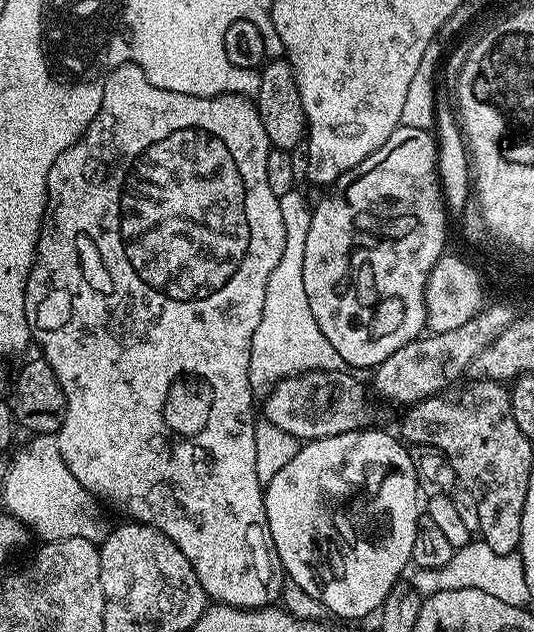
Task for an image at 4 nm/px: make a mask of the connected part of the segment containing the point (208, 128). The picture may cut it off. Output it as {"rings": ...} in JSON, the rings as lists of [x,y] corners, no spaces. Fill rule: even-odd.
{"rings":[[[128,63],[128,64],[126,64],[126,65],[119,65],[119,66],[117,66],[117,67],[116,67],[116,68],[115,68],[115,69],[112,69],[112,70],[110,70],[110,72],[108,72],[108,74],[107,74],[107,76],[106,76],[106,77],[104,77],[104,79],[103,79],[103,94],[102,94],[102,95],[101,95],[101,107],[100,107],[100,108],[99,108],[99,110],[98,110],[98,111],[97,111],[97,115],[96,115],[96,116],[95,116],[95,118],[94,118],[94,119],[93,119],[93,123],[89,123],[89,127],[88,127],[88,128],[87,128],[87,130],[86,130],[86,131],[85,131],[85,132],[83,132],[83,134],[82,134],[82,135],[81,135],[81,139],[77,139],[77,140],[76,140],[76,141],[75,141],[75,143],[74,143],[74,145],[70,145],[70,146],[69,146],[69,148],[68,148],[68,149],[66,149],[66,150],[65,150],[65,151],[61,151],[61,155],[57,155],[57,159],[56,159],[56,160],[55,160],[55,162],[54,162],[54,163],[53,163],[53,167],[49,167],[49,175],[48,175],[48,176],[47,176],[47,212],[46,212],[46,214],[45,214],[45,216],[44,216],[44,219],[43,219],[43,229],[42,229],[42,231],[40,231],[40,233],[39,233],[39,242],[38,242],[38,243],[37,243],[37,247],[36,247],[36,248],[35,248],[35,261],[34,261],[34,262],[33,262],[33,264],[32,264],[32,265],[31,265],[31,274],[30,274],[30,275],[29,275],[29,279],[28,279],[28,280],[27,280],[27,286],[26,286],[26,287],[25,287],[25,315],[26,315],[26,316],[27,316],[27,322],[28,322],[28,323],[29,323],[29,327],[30,327],[30,328],[31,328],[31,336],[32,336],[32,338],[33,338],[33,341],[34,341],[34,344],[35,344],[35,345],[36,345],[36,346],[37,346],[37,345],[38,345],[38,344],[39,344],[39,349],[40,349],[40,350],[39,350],[39,349],[38,349],[38,352],[39,352],[39,353],[40,353],[40,354],[41,354],[41,356],[42,356],[42,358],[43,358],[43,360],[45,360],[45,361],[47,361],[47,362],[48,362],[48,363],[49,363],[49,367],[53,367],[53,375],[57,375],[57,383],[61,383],[61,391],[62,391],[62,392],[63,392],[63,394],[64,394],[64,395],[65,395],[65,399],[66,399],[66,400],[67,400],[67,402],[66,402],[66,403],[65,403],[65,419],[64,419],[64,420],[63,420],[63,422],[62,422],[62,423],[61,423],[61,427],[60,427],[60,428],[59,428],[59,432],[58,432],[58,434],[57,434],[57,440],[58,440],[58,443],[59,443],[59,447],[60,447],[60,451],[61,451],[61,457],[63,457],[63,459],[64,459],[64,461],[65,461],[65,465],[66,465],[66,466],[67,466],[67,467],[69,467],[69,471],[71,471],[71,472],[72,472],[72,473],[73,473],[73,476],[74,476],[74,478],[75,478],[75,479],[77,479],[77,482],[78,482],[78,483],[79,483],[79,484],[80,484],[80,485],[81,485],[81,487],[83,487],[83,488],[85,488],[85,489],[87,489],[87,492],[88,492],[88,493],[90,493],[90,494],[92,494],[92,495],[94,495],[94,496],[95,496],[95,497],[96,497],[96,498],[99,498],[99,499],[102,499],[102,497],[104,497],[104,499],[105,499],[105,500],[107,500],[107,501],[112,501],[112,503],[113,503],[113,504],[115,504],[115,505],[116,505],[116,507],[117,507],[117,508],[119,508],[119,509],[120,509],[120,511],[121,511],[121,512],[123,512],[123,513],[128,513],[128,515],[129,515],[129,516],[131,516],[131,517],[128,517],[128,518],[130,518],[130,520],[131,520],[131,521],[132,521],[132,522],[135,522],[135,523],[138,523],[138,524],[141,524],[141,525],[151,525],[151,526],[152,526],[152,527],[154,527],[154,529],[156,529],[156,530],[157,530],[157,531],[161,531],[161,532],[162,532],[162,533],[164,533],[164,535],[165,535],[165,536],[167,536],[167,537],[168,537],[168,538],[169,538],[169,539],[173,539],[173,543],[177,543],[177,547],[181,547],[181,555],[185,555],[185,559],[189,559],[189,563],[190,563],[190,564],[191,564],[191,566],[192,566],[192,567],[193,567],[193,571],[197,571],[197,579],[201,579],[201,587],[205,587],[205,591],[206,591],[206,592],[207,592],[207,596],[208,596],[208,598],[210,598],[210,600],[211,600],[211,601],[212,601],[212,602],[215,602],[215,603],[218,603],[218,604],[220,604],[220,605],[231,605],[231,606],[233,606],[233,608],[234,608],[234,609],[265,609],[265,608],[268,608],[268,606],[270,606],[270,605],[271,605],[271,604],[272,604],[272,602],[274,602],[274,601],[271,601],[271,600],[273,600],[273,599],[274,599],[274,597],[275,597],[275,600],[276,600],[276,597],[277,597],[277,594],[278,594],[278,593],[279,593],[279,592],[280,592],[280,589],[281,589],[281,585],[280,585],[280,582],[278,582],[278,583],[277,583],[277,582],[275,582],[275,569],[276,569],[276,573],[277,573],[277,565],[276,565],[276,562],[275,562],[275,561],[274,561],[274,560],[273,560],[273,546],[272,546],[272,543],[271,543],[271,532],[270,532],[270,531],[269,531],[269,523],[268,523],[268,522],[267,522],[267,516],[266,516],[266,515],[265,515],[265,499],[264,499],[264,498],[263,498],[263,491],[264,491],[264,488],[265,488],[265,486],[264,486],[264,485],[263,485],[263,484],[262,484],[262,483],[261,483],[261,482],[259,482],[259,480],[258,480],[258,479],[257,479],[257,439],[256,439],[256,438],[255,438],[255,426],[256,426],[256,424],[257,424],[257,405],[256,405],[256,402],[255,402],[255,405],[254,405],[254,403],[253,403],[253,402],[251,402],[251,397],[252,397],[252,398],[253,398],[253,390],[252,390],[252,387],[251,387],[251,384],[250,384],[250,383],[249,383],[249,355],[250,355],[250,354],[251,354],[251,344],[252,344],[252,343],[253,343],[253,331],[257,331],[257,323],[261,323],[261,311],[265,311],[265,287],[266,287],[266,286],[267,286],[267,285],[268,285],[268,283],[269,283],[269,275],[273,275],[273,267],[277,267],[277,259],[281,259],[281,251],[285,251],[285,223],[281,223],[281,207],[280,207],[280,206],[279,206],[279,198],[278,198],[278,197],[275,197],[275,196],[274,196],[274,195],[273,195],[273,191],[269,191],[269,175],[265,175],[265,159],[266,159],[266,158],[267,158],[267,156],[268,156],[268,155],[269,155],[269,151],[270,151],[270,150],[271,150],[271,148],[272,148],[272,147],[273,147],[273,146],[272,146],[272,143],[271,143],[271,140],[269,140],[269,139],[268,139],[268,137],[267,137],[267,136],[266,136],[266,135],[265,135],[265,123],[261,123],[261,115],[260,115],[260,114],[259,114],[259,110],[258,110],[258,108],[257,108],[257,105],[256,105],[256,102],[255,102],[255,101],[254,101],[254,100],[251,100],[251,101],[247,101],[247,100],[251,100],[251,99],[248,99],[248,98],[247,98],[247,97],[246,97],[246,96],[243,96],[243,95],[240,95],[240,94],[237,94],[237,93],[222,93],[222,94],[221,94],[221,95],[220,95],[220,97],[198,97],[198,96],[197,96],[197,95],[181,95],[181,94],[180,94],[180,93],[178,93],[178,92],[177,92],[177,91],[165,91],[165,90],[164,90],[164,89],[162,89],[162,88],[161,88],[161,87],[153,87],[153,83],[149,83],[149,79],[145,79],[145,75],[144,75],[144,74],[143,74],[143,69],[142,69],[142,68],[140,68],[140,66],[139,66],[139,65],[136,65],[136,64],[134,64],[134,63]]]}

